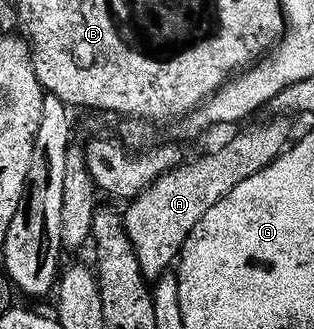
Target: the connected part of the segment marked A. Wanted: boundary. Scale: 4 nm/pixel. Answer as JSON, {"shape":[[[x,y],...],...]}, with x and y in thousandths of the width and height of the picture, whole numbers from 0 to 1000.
{"shape":[[[854,359],[844,377],[799,377],[787,380],[793,389],[780,401],[764,401],[742,426],[720,429],[691,462],[675,462],[666,474],[637,474],[615,498],[586,492],[545,511],[525,535],[503,538],[452,593],[417,611],[398,629],[408,635],[392,635],[395,696],[439,772],[452,833],[475,857],[494,857],[510,842],[538,836],[545,815],[535,812],[545,802],[551,812],[570,793],[573,763],[586,757],[586,742],[599,729],[599,714],[618,699],[618,687],[631,687],[631,675],[643,675],[643,663],[656,663],[656,650],[682,638],[682,626],[694,626],[710,596],[732,590],[745,565],[783,553],[783,541],[809,541],[822,517],[847,517],[847,505],[876,492],[920,447],[917,410],[927,407],[930,389],[917,380],[927,374],[914,362]]]}

